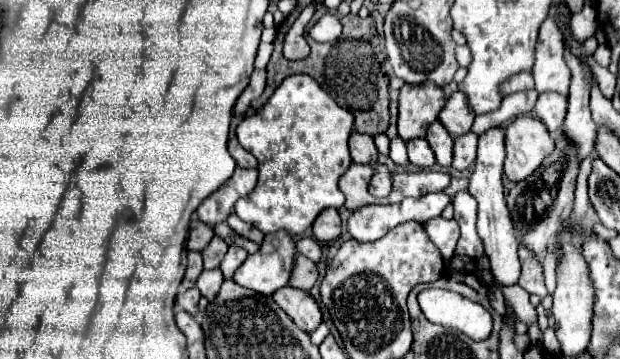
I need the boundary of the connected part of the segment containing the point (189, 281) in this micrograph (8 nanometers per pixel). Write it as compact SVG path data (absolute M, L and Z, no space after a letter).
M188 252L188 268L186 268L186 276L182 280L184 288L192 288L198 280L198 276L202 274L202 254L200 252Z

